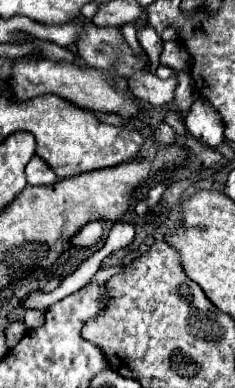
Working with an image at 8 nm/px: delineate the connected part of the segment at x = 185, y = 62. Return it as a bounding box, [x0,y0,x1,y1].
[160,42,190,72]

